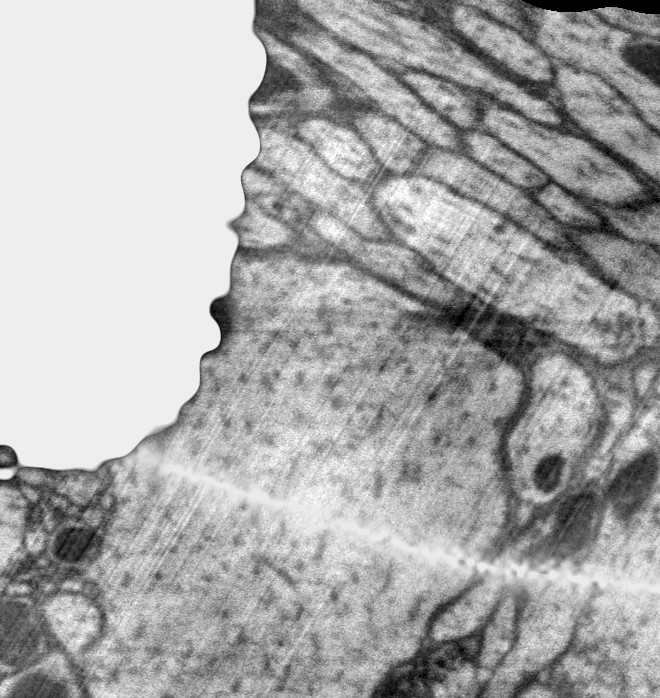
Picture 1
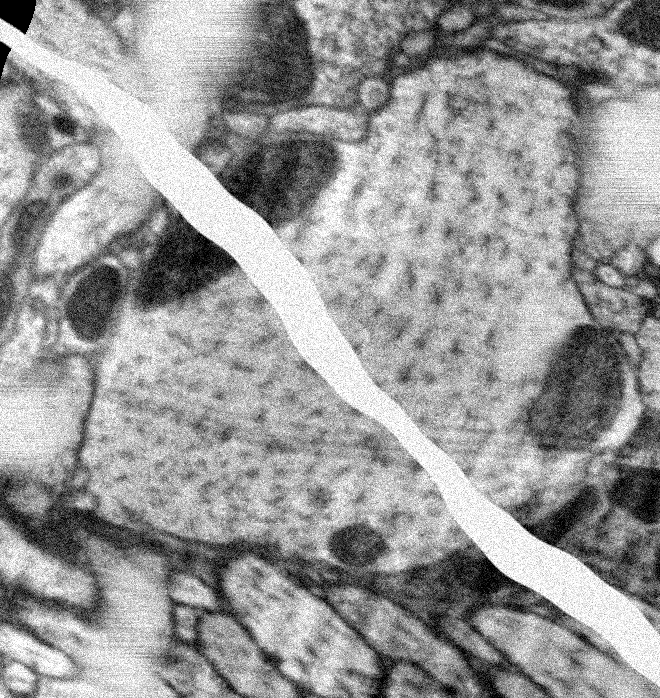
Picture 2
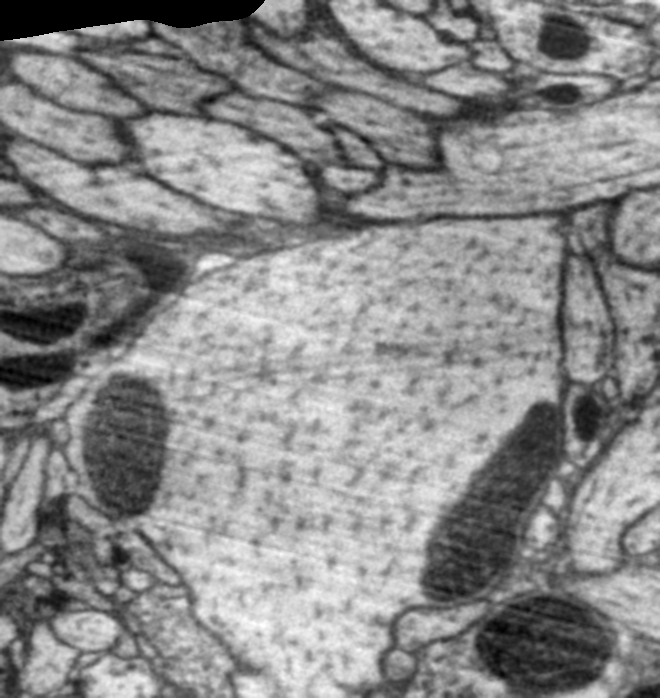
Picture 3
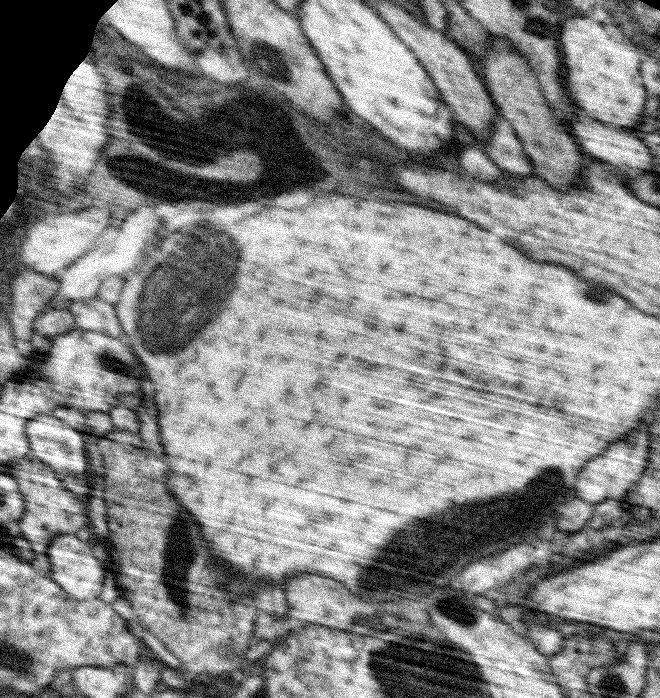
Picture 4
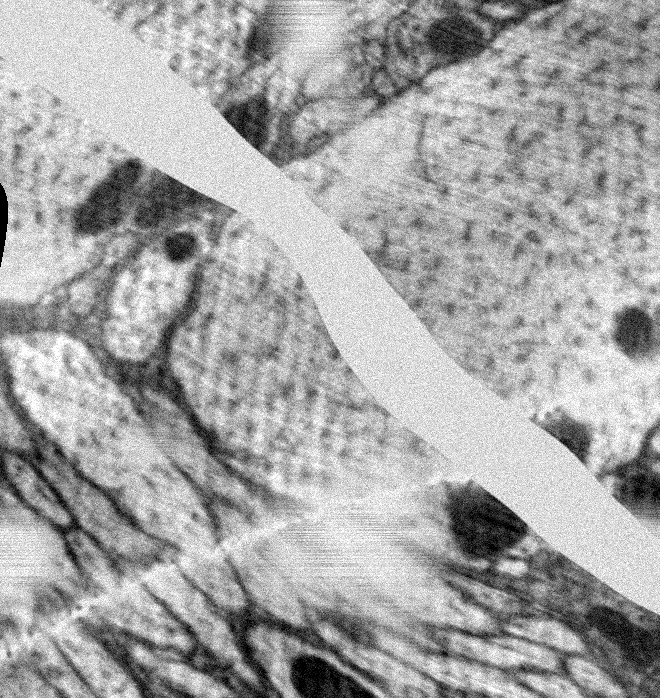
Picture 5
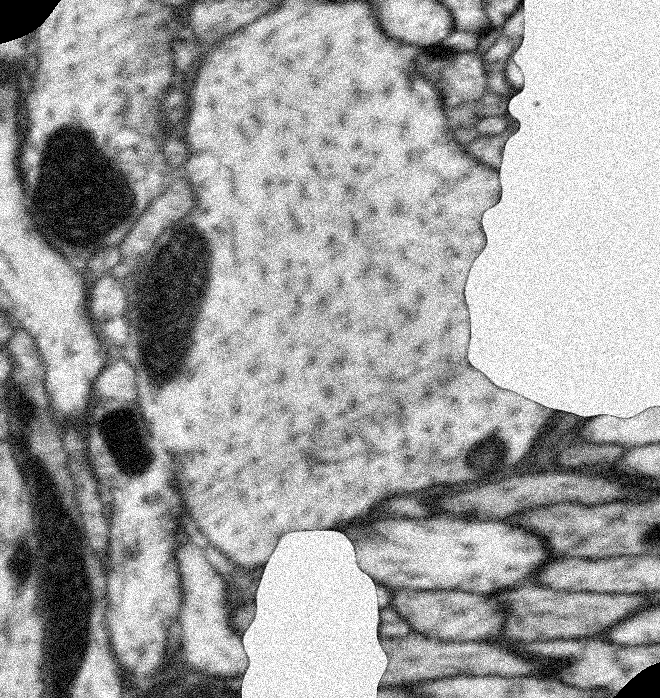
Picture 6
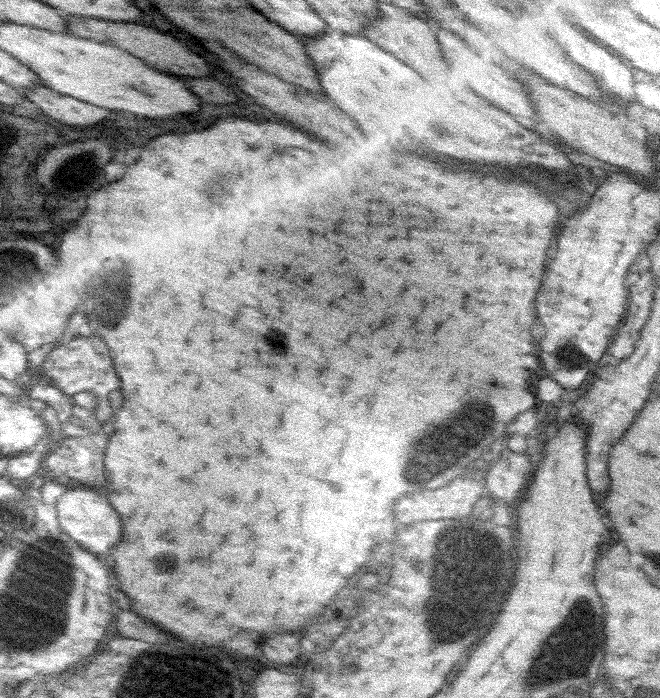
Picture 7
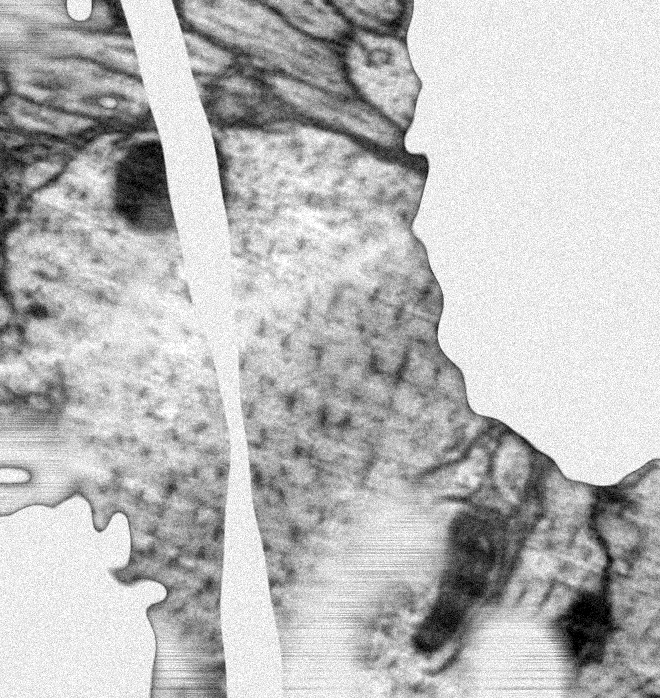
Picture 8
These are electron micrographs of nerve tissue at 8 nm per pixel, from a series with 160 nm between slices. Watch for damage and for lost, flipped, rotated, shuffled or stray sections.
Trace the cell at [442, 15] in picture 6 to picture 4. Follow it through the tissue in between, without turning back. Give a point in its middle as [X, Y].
[76, 571]

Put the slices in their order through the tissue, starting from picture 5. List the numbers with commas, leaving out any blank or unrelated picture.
5, 1, 8, 7, 6, 2, 3, 4

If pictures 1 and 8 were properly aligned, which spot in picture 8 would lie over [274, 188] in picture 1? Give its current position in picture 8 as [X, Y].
[271, 75]

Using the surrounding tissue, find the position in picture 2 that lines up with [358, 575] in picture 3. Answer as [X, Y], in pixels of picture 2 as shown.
[392, 199]

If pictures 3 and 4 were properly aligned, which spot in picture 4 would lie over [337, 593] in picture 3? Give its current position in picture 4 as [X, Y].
[273, 533]

